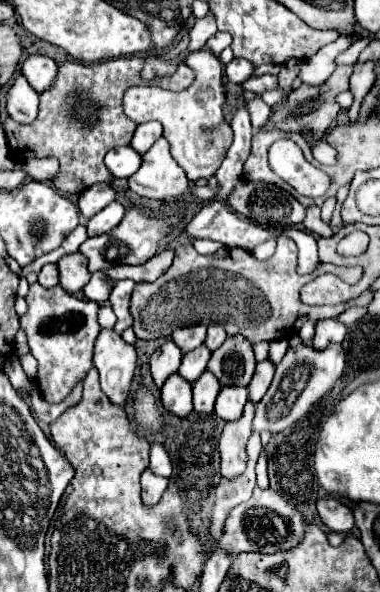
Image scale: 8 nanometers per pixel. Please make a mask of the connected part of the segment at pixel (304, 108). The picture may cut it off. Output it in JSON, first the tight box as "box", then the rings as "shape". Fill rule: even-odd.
{"box":[267,67,353,141],"shape":[[[337,67],[333,71],[333,75],[321,85],[321,87],[309,87],[309,85],[299,85],[295,91],[291,91],[291,95],[287,97],[287,103],[281,105],[277,111],[271,113],[269,121],[267,121],[267,129],[281,129],[285,133],[293,131],[293,133],[301,133],[305,135],[305,129],[311,131],[313,139],[319,141],[325,137],[325,131],[327,127],[335,121],[337,113],[339,113],[339,105],[335,101],[335,97],[341,93],[341,91],[347,91],[349,89],[349,77],[353,73],[353,67]]]}

